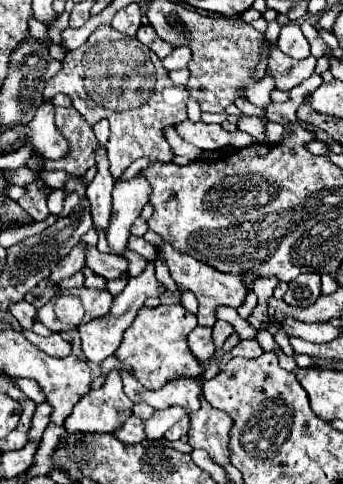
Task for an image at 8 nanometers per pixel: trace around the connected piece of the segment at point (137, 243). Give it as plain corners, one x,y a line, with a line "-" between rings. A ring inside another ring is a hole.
130,236
127,246
136,253
143,256
148,262
153,262
156,259
157,253
149,242
143,237

